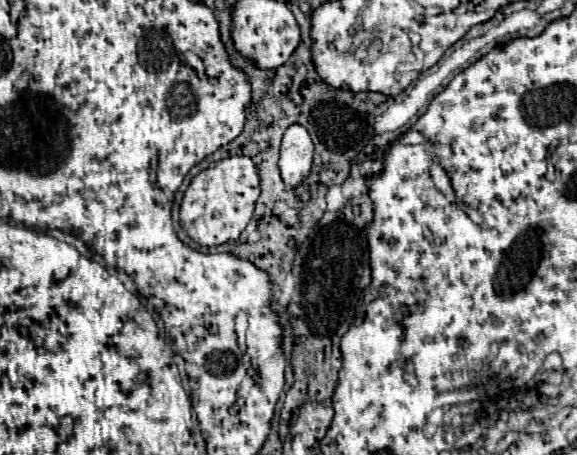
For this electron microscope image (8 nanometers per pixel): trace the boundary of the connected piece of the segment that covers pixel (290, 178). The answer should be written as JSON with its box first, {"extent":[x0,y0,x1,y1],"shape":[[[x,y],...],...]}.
{"extent":[280,124,314,186],"shape":[[[292,124],[284,132],[280,148],[280,172],[288,186],[298,186],[310,172],[314,144],[302,124]]]}

